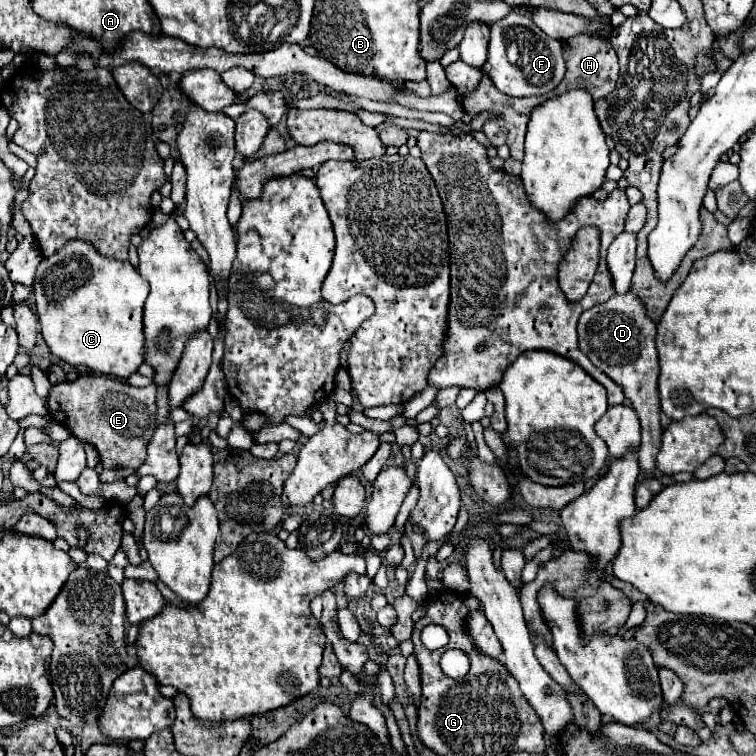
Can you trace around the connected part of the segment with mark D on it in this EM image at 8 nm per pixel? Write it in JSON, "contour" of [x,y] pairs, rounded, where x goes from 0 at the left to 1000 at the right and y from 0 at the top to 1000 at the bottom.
{"contour":[[[831,384],[828,389],[810,392],[802,402],[783,405],[767,418],[765,426],[767,460],[788,487],[804,495],[815,508],[825,513],[828,526],[836,529],[836,540],[849,561],[847,585],[847,622],[852,630],[862,630],[868,622],[868,601],[873,595],[876,563],[873,563],[873,529],[870,529],[870,466],[868,466],[868,429],[857,421],[847,394]]]}

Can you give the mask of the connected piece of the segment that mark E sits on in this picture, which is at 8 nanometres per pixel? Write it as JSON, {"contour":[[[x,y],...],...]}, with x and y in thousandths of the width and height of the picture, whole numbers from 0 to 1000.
{"contour":[[[106,497],[98,505],[79,505],[69,511],[66,524],[61,529],[66,550],[79,558],[85,566],[93,566],[95,577],[108,585],[122,587],[130,595],[132,611],[138,619],[161,616],[161,619],[185,619],[193,608],[193,590],[201,582],[206,569],[206,511],[198,508],[193,513],[177,513],[167,505],[143,500],[143,497]]]}

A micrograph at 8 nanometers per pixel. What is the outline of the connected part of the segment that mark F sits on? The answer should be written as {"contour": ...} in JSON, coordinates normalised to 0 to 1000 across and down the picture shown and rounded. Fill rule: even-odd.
{"contour":[[[675,19],[672,24],[648,34],[648,61],[646,82],[640,85],[640,98],[646,98],[653,114],[672,127],[720,127],[730,122],[749,98],[749,82],[743,77],[743,56],[725,50],[720,42],[704,34],[704,26],[693,19]],[[677,58],[688,66],[683,82],[675,82],[672,63]]]}

